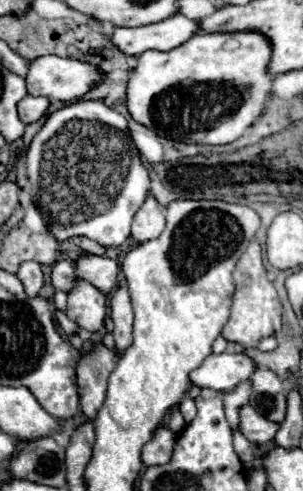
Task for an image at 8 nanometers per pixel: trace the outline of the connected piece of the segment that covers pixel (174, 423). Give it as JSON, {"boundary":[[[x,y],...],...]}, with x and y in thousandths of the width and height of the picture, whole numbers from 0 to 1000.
{"boundary":[[[568,831],[561,855],[554,855],[554,872],[561,872],[574,884],[594,884],[594,880],[607,876],[607,868],[614,868],[614,859],[607,859],[594,835],[587,835],[587,831]]]}

